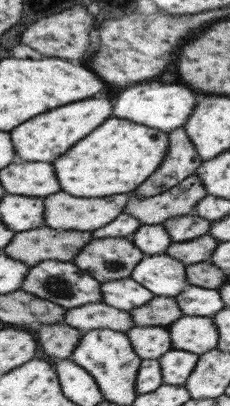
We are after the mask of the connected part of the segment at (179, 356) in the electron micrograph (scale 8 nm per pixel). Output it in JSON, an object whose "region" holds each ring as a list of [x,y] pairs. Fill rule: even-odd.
{"region":[[[170,349],[158,357],[162,384],[183,385],[199,358],[195,353]]]}

